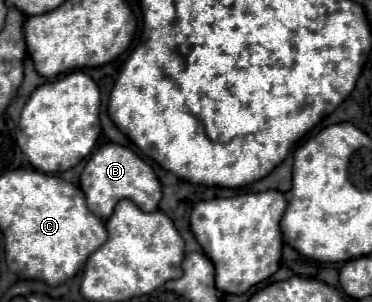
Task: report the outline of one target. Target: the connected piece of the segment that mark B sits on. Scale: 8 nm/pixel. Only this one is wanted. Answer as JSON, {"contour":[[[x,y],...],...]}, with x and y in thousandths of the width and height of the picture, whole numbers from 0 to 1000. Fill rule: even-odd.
{"contour":[[[282,474],[239,520],[218,573],[218,626],[228,639],[234,685],[272,725],[293,725],[304,685],[325,659],[358,666],[379,699],[417,699],[433,666],[433,613],[411,560],[352,493],[315,474]]]}

